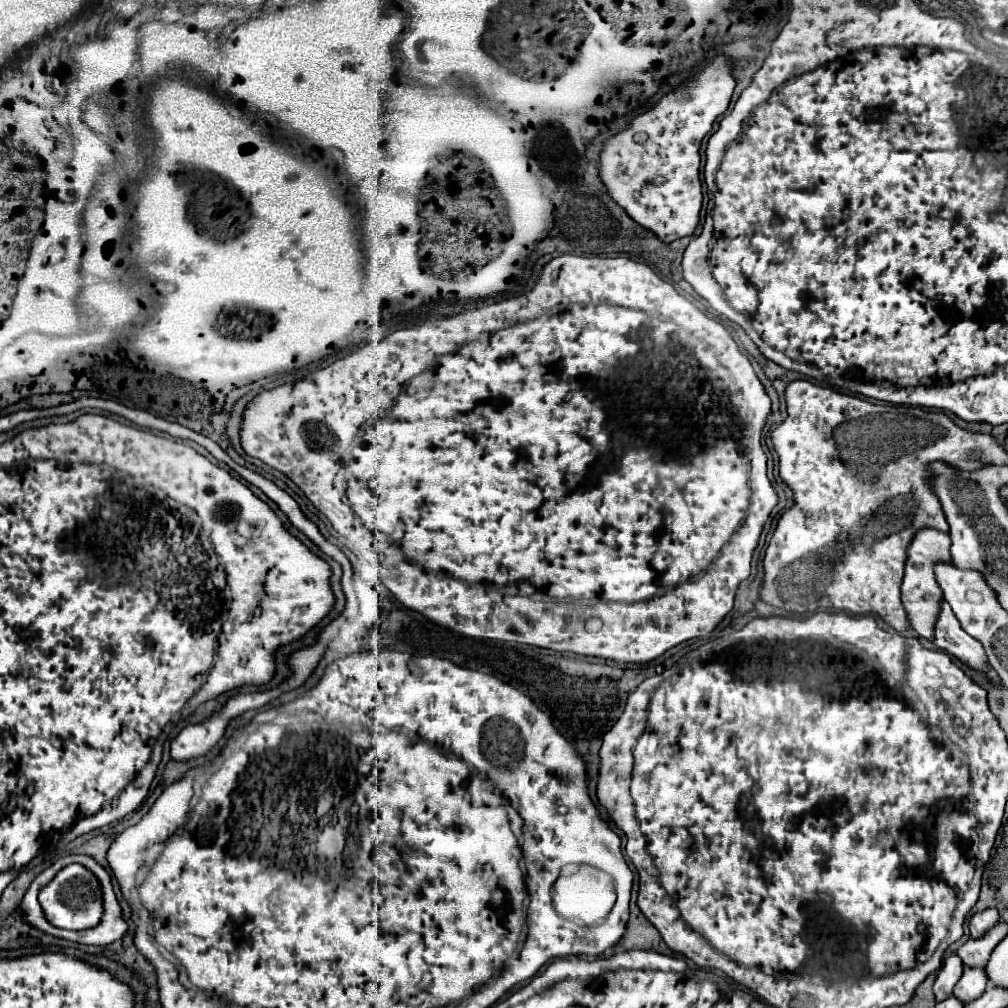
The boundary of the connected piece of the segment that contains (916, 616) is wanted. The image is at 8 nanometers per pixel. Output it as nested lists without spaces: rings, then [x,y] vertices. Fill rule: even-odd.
[[[921,529],[911,541],[909,551],[907,551],[905,577],[901,585],[901,601],[903,601],[903,607],[907,609],[911,627],[917,631],[917,635],[929,641],[933,641],[933,627],[935,627],[935,619],[937,619],[937,613],[943,601],[941,587],[937,585],[937,579],[933,573],[933,565],[937,565],[939,559],[953,563],[951,553],[949,553],[949,535],[943,531],[935,531],[935,529]]]

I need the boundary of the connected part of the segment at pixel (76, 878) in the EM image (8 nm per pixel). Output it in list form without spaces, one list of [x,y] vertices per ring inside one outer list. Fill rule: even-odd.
[[[71,863],[57,873],[57,877],[39,893],[39,903],[49,923],[61,929],[91,929],[99,925],[103,915],[101,883],[89,869],[79,863]]]

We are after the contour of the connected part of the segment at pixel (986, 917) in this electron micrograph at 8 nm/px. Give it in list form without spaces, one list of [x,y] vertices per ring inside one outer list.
[[[985,909],[981,913],[975,913],[969,921],[969,931],[971,931],[971,939],[983,937],[989,929],[993,929],[993,925],[999,923],[999,913],[997,909]]]

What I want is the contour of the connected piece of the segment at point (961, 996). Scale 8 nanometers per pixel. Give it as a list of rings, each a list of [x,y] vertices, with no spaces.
[[[965,969],[963,977],[959,979],[959,983],[955,985],[955,999],[959,999],[961,1003],[967,1005],[967,1001],[975,1001],[977,997],[981,997],[981,993],[985,993],[987,987],[987,975],[983,969]]]

